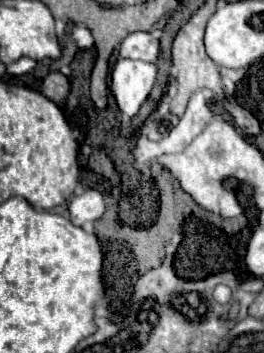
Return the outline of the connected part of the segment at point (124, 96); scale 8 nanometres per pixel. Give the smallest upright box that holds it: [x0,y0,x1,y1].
[110,49,156,117]

